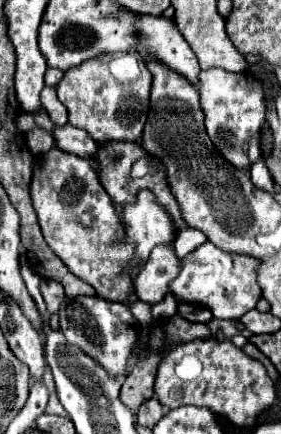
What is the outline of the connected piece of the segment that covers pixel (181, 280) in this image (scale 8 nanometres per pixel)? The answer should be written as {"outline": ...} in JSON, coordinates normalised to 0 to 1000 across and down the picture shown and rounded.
{"outline":[[[730,555],[715,569],[680,578],[680,588],[644,597],[644,624],[601,652],[601,675],[616,675],[637,694],[737,707],[772,735],[851,735],[879,717],[907,712],[915,694],[929,689],[915,615],[922,597],[865,583],[808,583],[765,569],[751,555]]]}

